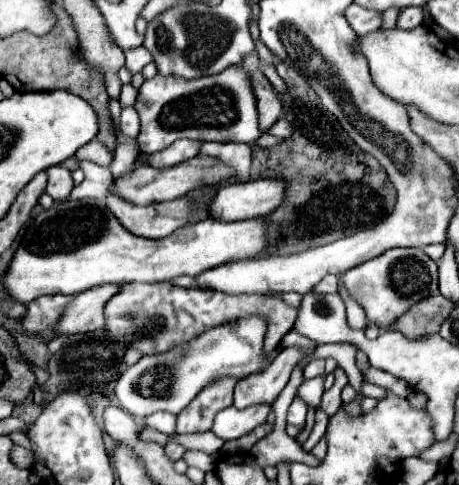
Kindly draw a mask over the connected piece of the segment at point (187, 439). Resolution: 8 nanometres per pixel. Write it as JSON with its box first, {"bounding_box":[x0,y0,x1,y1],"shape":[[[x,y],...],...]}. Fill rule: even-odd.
{"bounding_box":[172,432,224,454],"shape":[[[204,432],[204,434],[186,434],[186,436],[180,436],[180,434],[174,434],[172,440],[180,442],[182,446],[186,446],[188,450],[204,450],[208,454],[214,454],[214,452],[220,452],[224,440],[218,438],[214,432]]]}

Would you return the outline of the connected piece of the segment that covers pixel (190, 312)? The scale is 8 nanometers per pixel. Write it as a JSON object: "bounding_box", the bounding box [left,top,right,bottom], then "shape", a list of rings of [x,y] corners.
{"bounding_box":[106,282,298,354],"shape":[[[166,282],[158,284],[126,284],[108,304],[106,304],[106,330],[124,348],[136,348],[142,354],[166,352],[168,348],[182,344],[196,334],[218,326],[220,322],[234,322],[248,314],[262,314],[268,320],[268,332],[264,340],[264,352],[272,352],[282,336],[292,330],[298,312],[284,304],[282,298],[268,298],[262,294],[220,294],[218,290],[200,288],[176,288]]]}

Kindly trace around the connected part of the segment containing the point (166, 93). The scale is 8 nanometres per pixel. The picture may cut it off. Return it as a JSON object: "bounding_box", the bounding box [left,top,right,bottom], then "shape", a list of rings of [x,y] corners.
{"bounding_box":[134,66,260,154],"shape":[[[228,66],[228,70],[220,74],[192,80],[156,74],[140,86],[134,108],[140,116],[138,144],[146,154],[160,152],[180,138],[200,142],[244,142],[250,146],[260,138],[256,98],[252,94],[252,82],[248,82],[248,74],[244,74],[242,66]]]}

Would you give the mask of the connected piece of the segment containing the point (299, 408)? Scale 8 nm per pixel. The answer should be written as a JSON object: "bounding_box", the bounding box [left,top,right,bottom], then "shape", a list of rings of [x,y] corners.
{"bounding_box":[288,398,306,428],"shape":[[[294,398],[288,408],[288,424],[304,428],[304,420],[306,420],[306,406],[304,402],[300,402],[300,398]]]}

